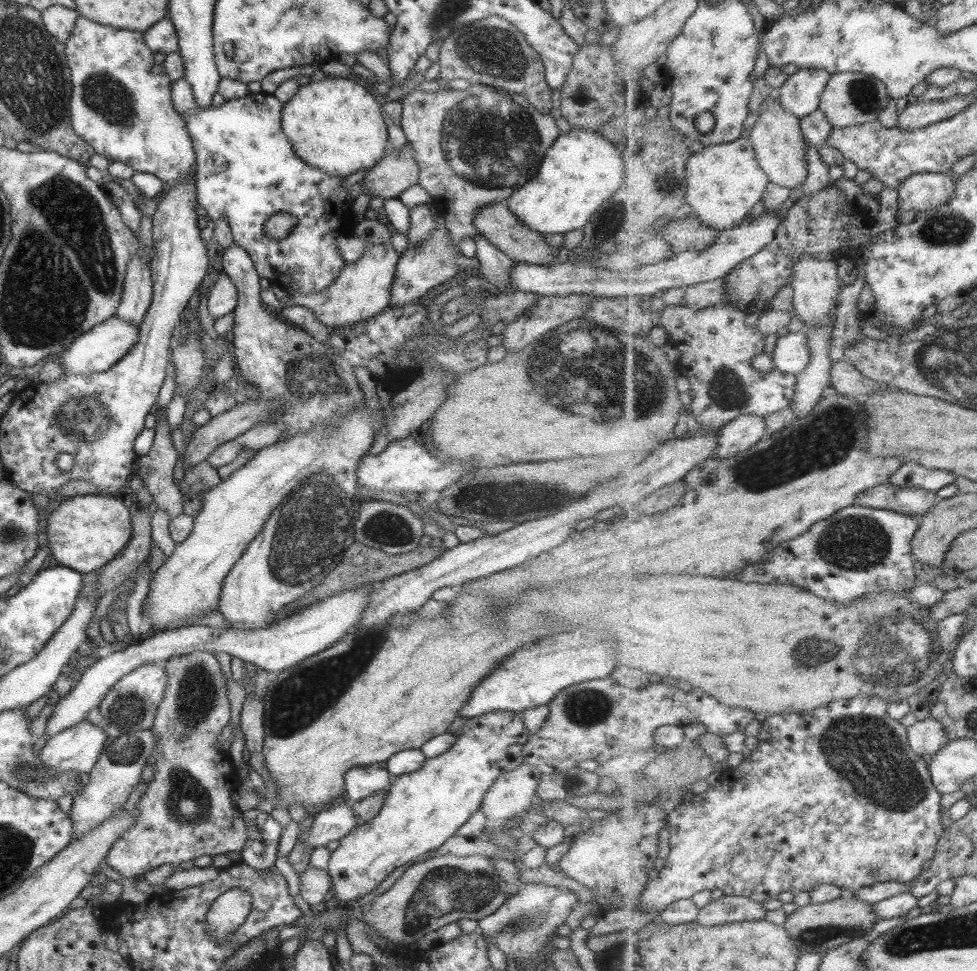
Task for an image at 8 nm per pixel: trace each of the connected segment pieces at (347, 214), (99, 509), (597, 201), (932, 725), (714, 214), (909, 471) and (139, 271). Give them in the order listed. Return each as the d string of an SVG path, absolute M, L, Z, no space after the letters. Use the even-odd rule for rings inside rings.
M185 79L172 81L170 89L173 108L186 122L186 131L193 143L195 203L205 211L206 219L227 221L233 244L249 255L259 279L266 279L289 293L319 292L335 282L345 264L335 249L335 238L351 233L352 226L357 224L353 221L349 190L340 186L346 177L329 176L295 156L280 127L283 104L272 94L248 92L245 96L224 100L216 107L199 108ZM277 213L289 214L297 220L293 231L283 240L271 240L263 232L265 221Z
M105 494L74 496L58 503L47 516L47 542L59 566L85 574L101 568L128 541L132 510Z
M571 129L568 133L560 133L558 137L553 141L553 144L545 151L544 158L540 162L539 166L536 167L531 180L528 180L521 186L521 188L515 189L507 197L507 201L504 202L508 210L515 216L515 219L519 223L523 224L523 227L529 228L533 232L539 233L539 235L552 235L552 234L565 234L569 231L580 230L587 224L589 218L600 209L604 203L610 199L613 194L624 187L624 161L619 156L619 151L615 148L609 138L607 138L603 130L596 130L589 132L583 129Z
M927 718L907 727L911 749L919 755L935 756L951 742L943 722Z
M742 137L696 152L686 166L686 173L687 203L703 224L718 231L739 227L748 218L753 206L763 201L763 195L771 183L759 164L751 139Z
M909 462L891 475L889 485L897 487L919 487L927 490L941 490L957 480L958 475L937 468L925 468L921 464Z
M136 255L130 258L127 265L122 295L114 314L123 322L138 328L150 305L152 285L149 266Z

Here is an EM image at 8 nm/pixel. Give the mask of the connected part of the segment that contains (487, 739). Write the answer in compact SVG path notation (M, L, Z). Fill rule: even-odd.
M497 711L497 712L489 712L489 714L485 714L483 716L475 716L474 718L467 719L461 721L459 725L459 731L454 735L455 744L451 746L451 748L447 748L447 752L443 752L443 754L439 754L436 758L429 758L424 760L423 766L414 770L413 772L407 774L400 774L399 776L394 776L391 781L386 793L384 794L384 799L379 809L379 812L371 818L371 821L367 823L354 827L351 829L345 837L339 840L338 847L330 854L330 857L327 861L327 872L330 876L330 884L331 889L333 890L333 896L337 900L341 900L341 902L345 902L347 900L357 900L356 897L360 894L366 894L370 892L373 888L375 888L384 878L397 868L397 866L403 866L403 864L407 864L407 862L412 861L413 859L417 859L418 856L421 856L423 852L429 852L429 850L435 850L449 838L449 836L453 836L455 831L463 824L465 821L478 810L479 805L481 804L483 795L487 792L487 789L493 784L493 781L499 776L499 774L503 774L504 772L509 772L514 768L519 767L522 763L520 750L523 749L525 743L527 743L527 739L530 733L523 726L522 718L520 714L509 712L509 711Z

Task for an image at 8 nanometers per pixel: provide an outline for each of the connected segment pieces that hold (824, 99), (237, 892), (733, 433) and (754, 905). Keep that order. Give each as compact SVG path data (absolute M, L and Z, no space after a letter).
M840 72L831 75L821 95L820 109L835 127L845 128L856 124L877 121L877 116L889 106L889 88L882 80L863 72Z
M229 888L213 900L207 909L204 922L211 938L223 940L229 932L233 932L243 924L249 914L252 898L246 890Z
M741 415L722 427L718 438L719 446L714 450L712 458L733 458L740 452L749 450L768 435L765 416Z
M723 894L713 899L705 908L700 908L697 922L707 926L748 920L763 920L767 916L767 908L761 902L746 896Z

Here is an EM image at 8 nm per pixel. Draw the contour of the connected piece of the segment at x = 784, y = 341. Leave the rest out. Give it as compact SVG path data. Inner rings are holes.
M804 330L778 338L772 353L776 368L781 372L796 375L804 371L811 360L811 351L807 347L807 342L809 339Z

